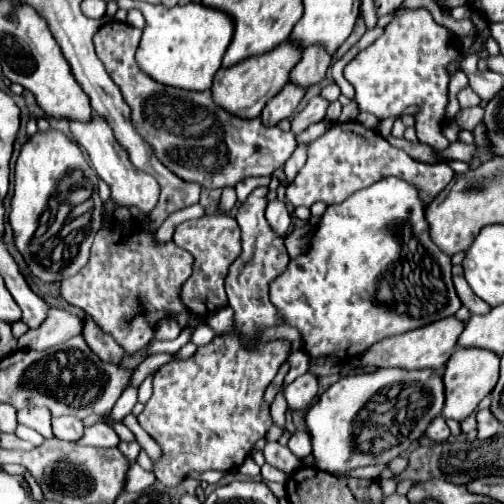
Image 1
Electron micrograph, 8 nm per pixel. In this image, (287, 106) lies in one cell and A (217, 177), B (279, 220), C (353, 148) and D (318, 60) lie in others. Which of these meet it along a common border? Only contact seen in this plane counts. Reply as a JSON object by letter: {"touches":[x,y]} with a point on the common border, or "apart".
{"A":{"touches":[265,124]},"B":"apart","C":"apart","D":{"touches":[298,84]}}

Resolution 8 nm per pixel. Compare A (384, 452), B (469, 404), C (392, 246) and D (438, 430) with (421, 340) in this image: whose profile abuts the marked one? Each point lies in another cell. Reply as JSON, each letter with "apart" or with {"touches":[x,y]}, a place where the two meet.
{"A":{"touches":[404,368]},"B":{"touches":[450,356]},"C":{"touches":[403,333]},"D":"apart"}

